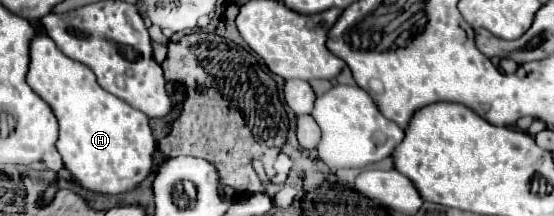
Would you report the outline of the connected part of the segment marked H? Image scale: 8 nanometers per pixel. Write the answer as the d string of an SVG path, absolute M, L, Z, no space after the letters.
M48 35L32 37L26 83L32 87L32 91L38 97L42 97L48 103L48 107L56 115L56 119L58 119L58 143L56 143L58 153L62 155L64 167L70 169L70 173L82 187L96 191L96 193L106 193L106 195L126 193L126 191L132 191L140 181L144 181L150 175L152 153L156 149L156 143L154 143L154 137L152 137L152 131L148 125L148 117L144 113L140 113L138 109L130 107L128 103L124 103L120 97L104 91L98 85L96 75L86 65L60 53L56 43Z

